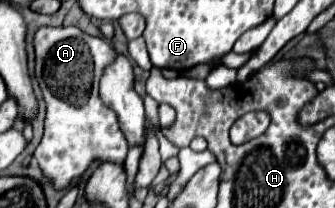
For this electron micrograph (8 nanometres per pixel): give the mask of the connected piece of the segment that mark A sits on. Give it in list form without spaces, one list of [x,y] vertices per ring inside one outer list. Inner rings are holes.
[[[75,26],[63,28],[39,28],[35,34],[35,78],[43,90],[43,98],[47,104],[47,118],[45,118],[45,134],[41,144],[35,150],[35,158],[43,170],[43,176],[51,180],[55,190],[67,190],[73,180],[81,178],[91,162],[115,162],[125,164],[127,156],[127,140],[119,128],[119,122],[115,118],[115,112],[105,106],[105,102],[99,98],[99,80],[103,76],[103,70],[115,60],[115,50],[109,46],[105,38],[95,38],[85,32],[81,32]]]

